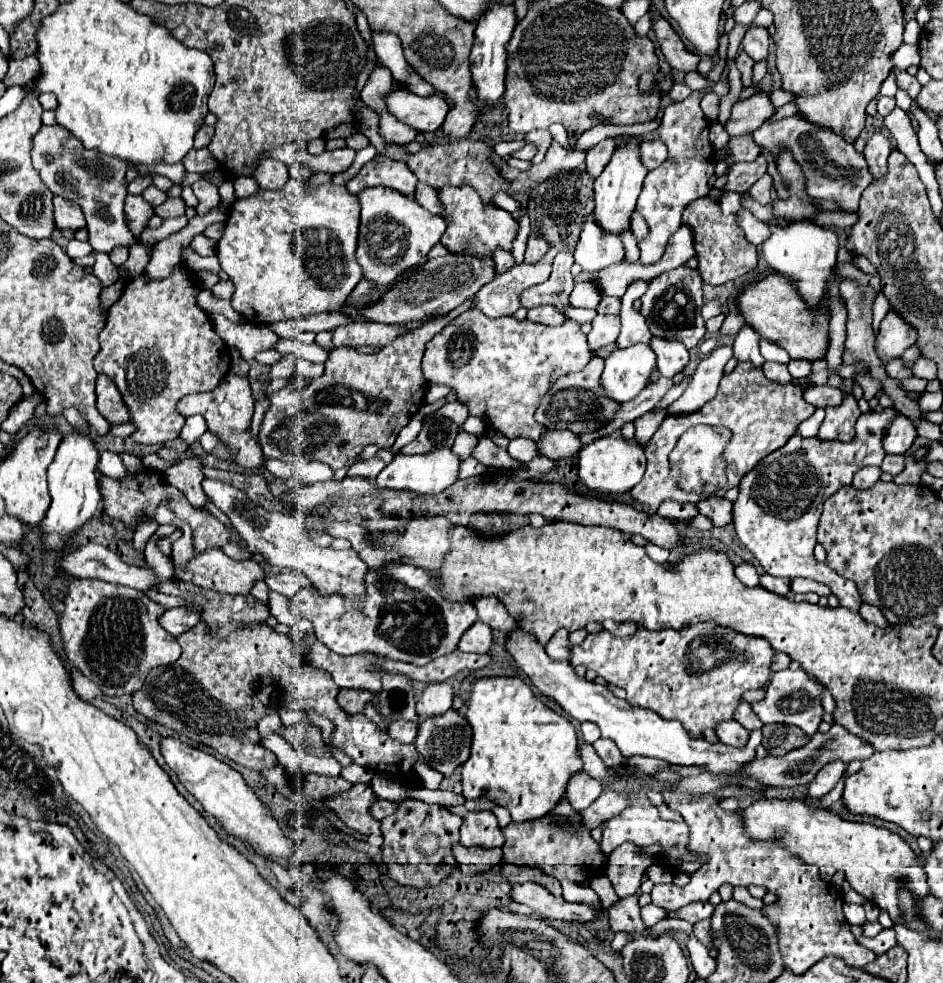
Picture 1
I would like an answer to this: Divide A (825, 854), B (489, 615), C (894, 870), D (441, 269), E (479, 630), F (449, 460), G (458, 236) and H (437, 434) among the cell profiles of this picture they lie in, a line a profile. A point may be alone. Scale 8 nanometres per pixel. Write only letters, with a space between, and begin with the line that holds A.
A C
B
D
E
F
G
H

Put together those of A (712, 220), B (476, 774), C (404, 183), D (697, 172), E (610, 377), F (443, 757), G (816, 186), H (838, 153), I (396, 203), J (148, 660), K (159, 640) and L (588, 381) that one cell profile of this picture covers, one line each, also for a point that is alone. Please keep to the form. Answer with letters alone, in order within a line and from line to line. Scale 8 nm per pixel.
A
B
C
D
E
F
G H
I
J K
L

